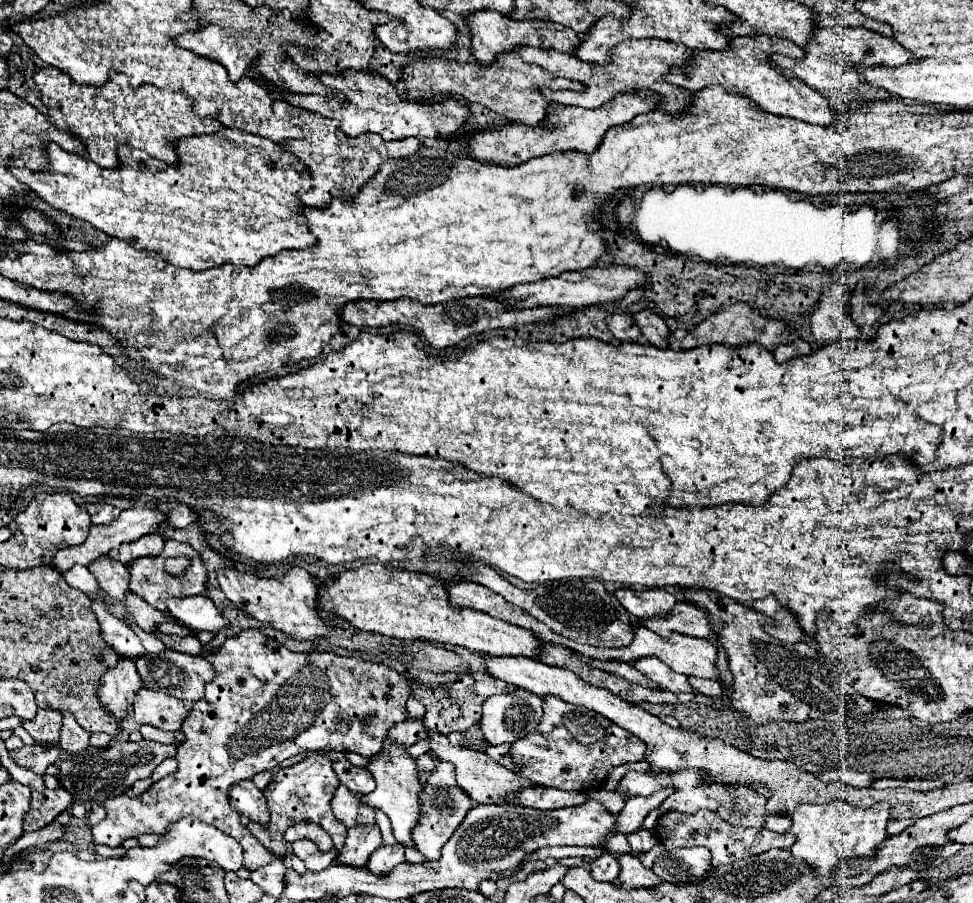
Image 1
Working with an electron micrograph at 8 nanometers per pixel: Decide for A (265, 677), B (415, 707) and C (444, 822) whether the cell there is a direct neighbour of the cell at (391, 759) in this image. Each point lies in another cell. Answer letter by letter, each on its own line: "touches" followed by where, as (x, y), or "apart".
A: touches (376, 755)
B: apart
C: touches (422, 815)

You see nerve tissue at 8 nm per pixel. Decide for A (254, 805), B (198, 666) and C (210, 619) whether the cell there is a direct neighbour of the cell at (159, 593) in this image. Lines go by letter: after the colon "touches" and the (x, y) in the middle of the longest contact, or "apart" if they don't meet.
A: apart
B: apart
C: touches (182, 597)

